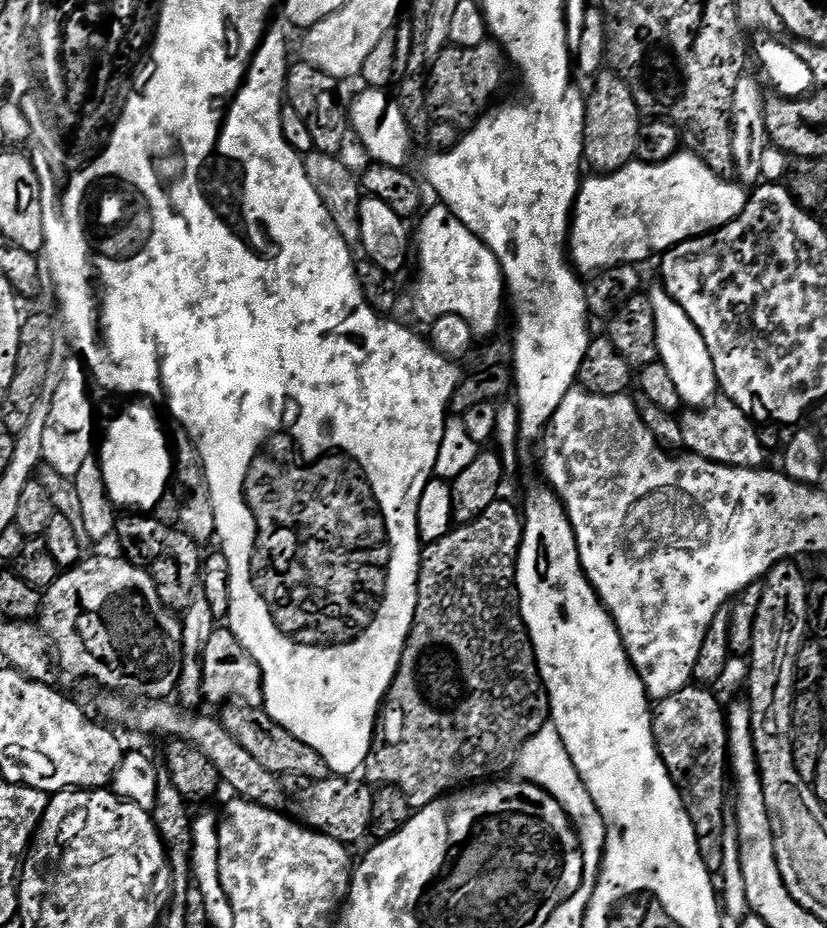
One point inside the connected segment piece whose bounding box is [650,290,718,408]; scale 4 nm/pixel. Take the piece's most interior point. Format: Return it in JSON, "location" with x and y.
{"location":[679,344]}

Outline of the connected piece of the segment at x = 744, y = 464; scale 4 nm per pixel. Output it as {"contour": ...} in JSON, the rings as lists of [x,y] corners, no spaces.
{"contour":[[[720,398],[703,410],[688,410],[679,417],[684,443],[689,453],[731,468],[765,467],[764,444],[756,428],[733,400]]]}

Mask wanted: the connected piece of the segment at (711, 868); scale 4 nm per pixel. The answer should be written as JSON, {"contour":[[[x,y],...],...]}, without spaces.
{"contour":[[[689,686],[683,688],[682,690],[678,690],[678,694],[670,694],[670,698],[666,698],[665,700],[659,701],[655,705],[653,714],[652,714],[652,729],[654,730],[654,734],[656,735],[656,749],[660,752],[660,760],[666,766],[666,770],[670,774],[670,778],[672,781],[676,783],[676,788],[680,791],[680,797],[682,798],[682,802],[686,806],[686,814],[690,814],[690,822],[694,826],[694,830],[696,831],[696,836],[700,840],[700,853],[702,854],[702,862],[706,862],[706,870],[713,874],[718,874],[722,870],[722,842],[724,841],[724,833],[726,831],[726,825],[724,825],[724,776],[726,780],[726,773],[729,771],[730,768],[730,757],[728,754],[728,721],[726,719],[726,708],[725,705],[720,705],[720,700],[718,697],[715,696],[713,689],[708,686]]]}

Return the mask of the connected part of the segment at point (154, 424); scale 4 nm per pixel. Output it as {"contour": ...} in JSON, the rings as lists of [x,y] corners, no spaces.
{"contour":[[[144,402],[129,404],[132,405],[109,426],[108,433],[105,436],[103,433],[98,459],[104,485],[113,505],[148,514],[163,502],[168,492],[168,483],[173,483],[174,448],[154,409],[147,408]]]}

